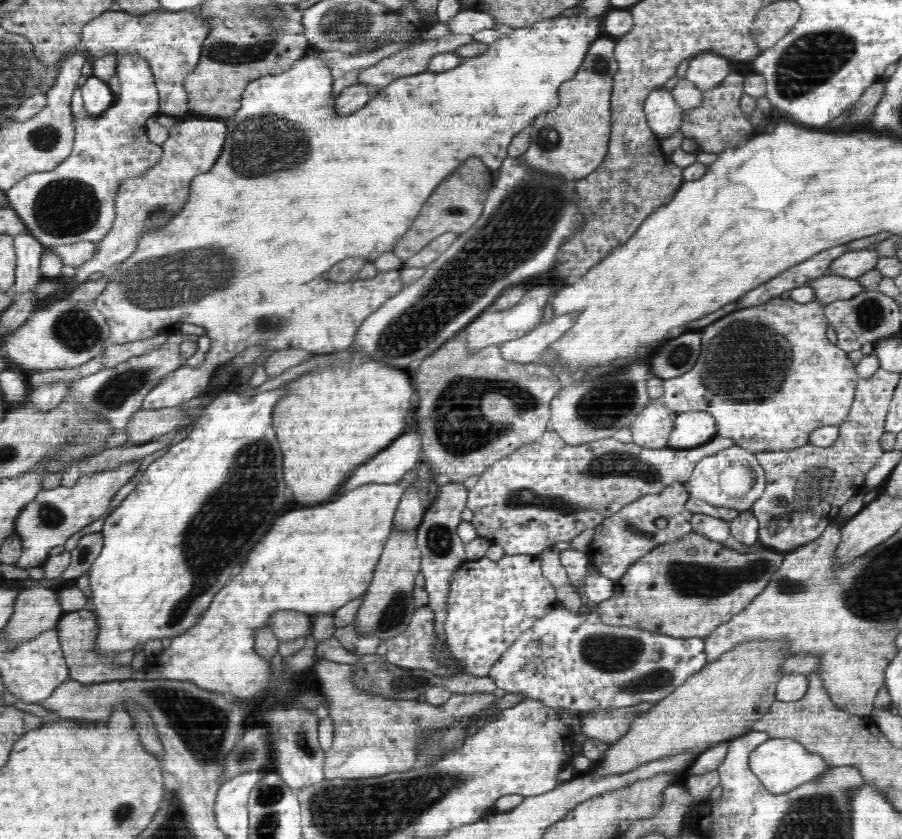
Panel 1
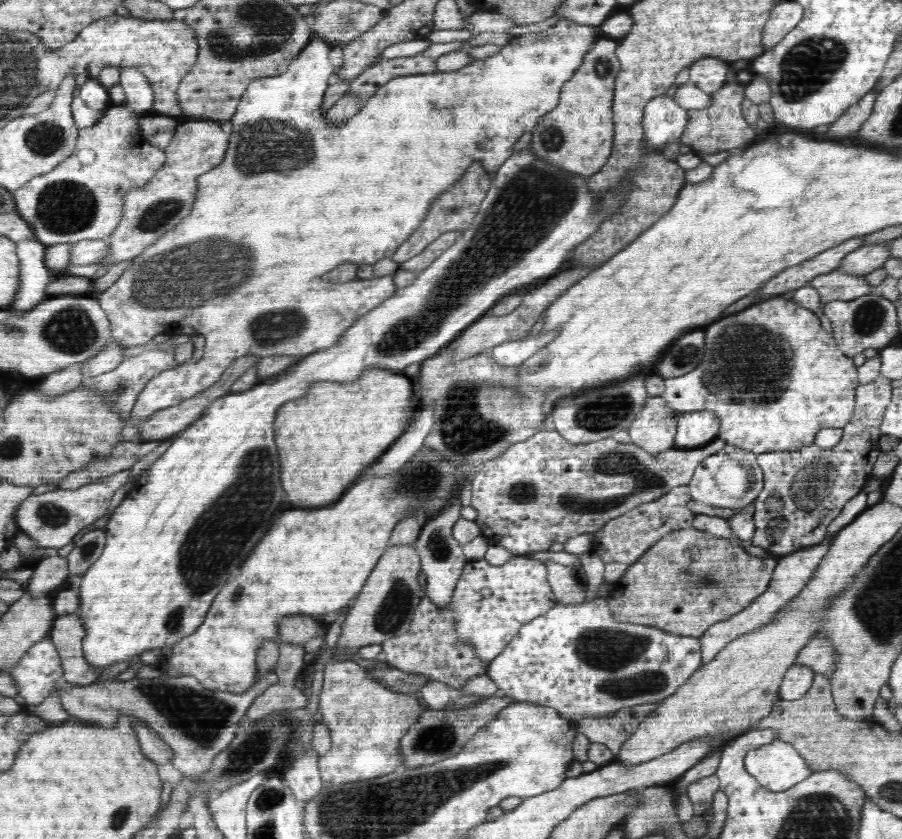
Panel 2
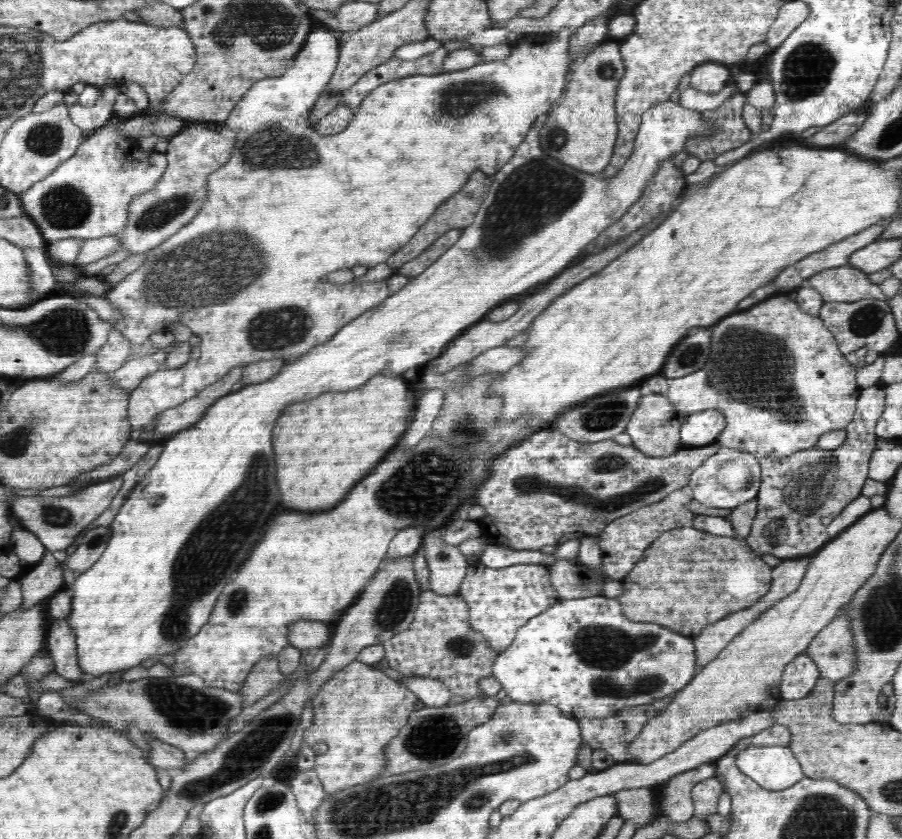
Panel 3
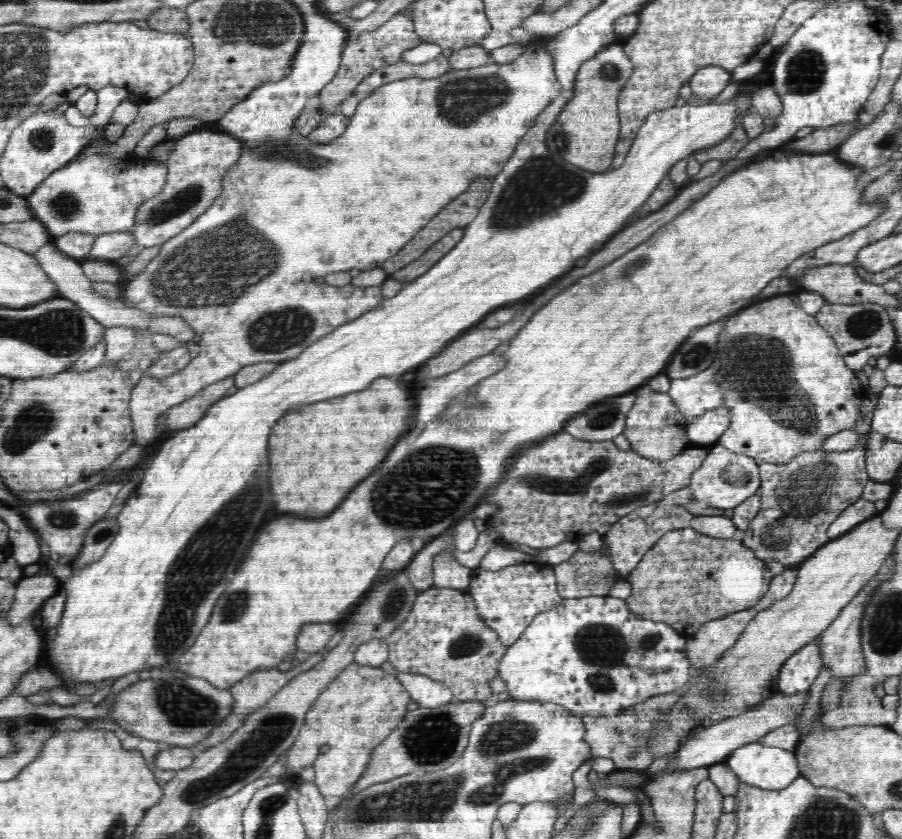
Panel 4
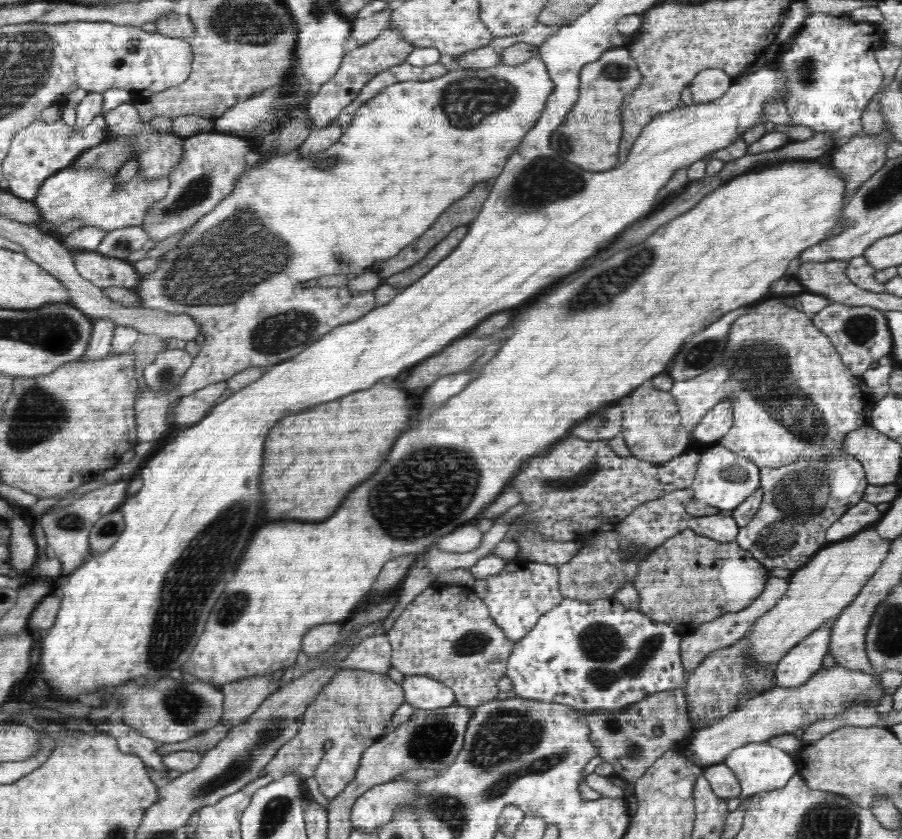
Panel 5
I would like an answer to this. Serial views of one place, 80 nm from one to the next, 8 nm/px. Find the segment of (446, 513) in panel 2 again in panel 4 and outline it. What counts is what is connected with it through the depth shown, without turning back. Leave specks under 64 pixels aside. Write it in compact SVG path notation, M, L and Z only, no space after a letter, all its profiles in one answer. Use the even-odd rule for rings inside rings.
M442 550L434 556L434 586L467 590L473 570L454 561L449 550Z

